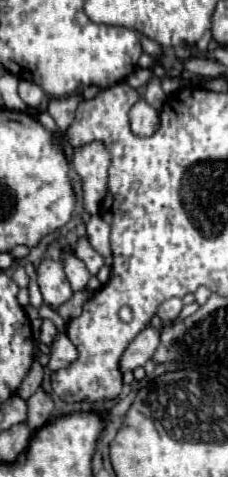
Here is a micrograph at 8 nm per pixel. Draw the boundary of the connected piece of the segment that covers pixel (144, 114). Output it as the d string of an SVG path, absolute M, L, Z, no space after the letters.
M143 97L131 107L129 111L129 123L131 123L131 131L137 137L149 137L155 133L157 125L159 125L159 111L155 107L151 107Z

